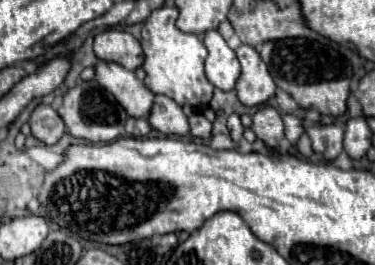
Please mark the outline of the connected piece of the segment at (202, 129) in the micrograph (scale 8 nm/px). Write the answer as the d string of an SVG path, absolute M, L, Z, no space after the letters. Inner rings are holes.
M194 113L188 117L190 121L190 133L194 137L200 137L200 139L210 139L212 137L212 123L202 115L202 113Z

